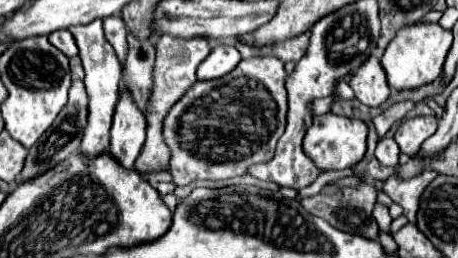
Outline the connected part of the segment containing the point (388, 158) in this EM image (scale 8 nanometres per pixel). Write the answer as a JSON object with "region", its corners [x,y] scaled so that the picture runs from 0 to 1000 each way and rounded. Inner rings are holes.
{"region":[[[856,527],[830,535],[825,566],[821,566],[821,612],[834,643],[869,643],[869,612],[873,612],[873,574],[865,558],[865,543]]]}

